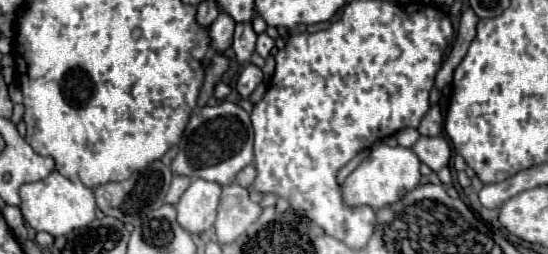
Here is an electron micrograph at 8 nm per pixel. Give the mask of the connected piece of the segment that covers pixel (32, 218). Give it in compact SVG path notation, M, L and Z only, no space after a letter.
M54 170L48 178L32 182L32 184L24 184L20 188L20 210L24 220L36 230L44 230L52 236L64 236L70 234L76 228L82 228L86 224L90 224L96 216L96 202L94 202L94 190L86 188L82 182L72 182L70 178L62 176L58 170Z

